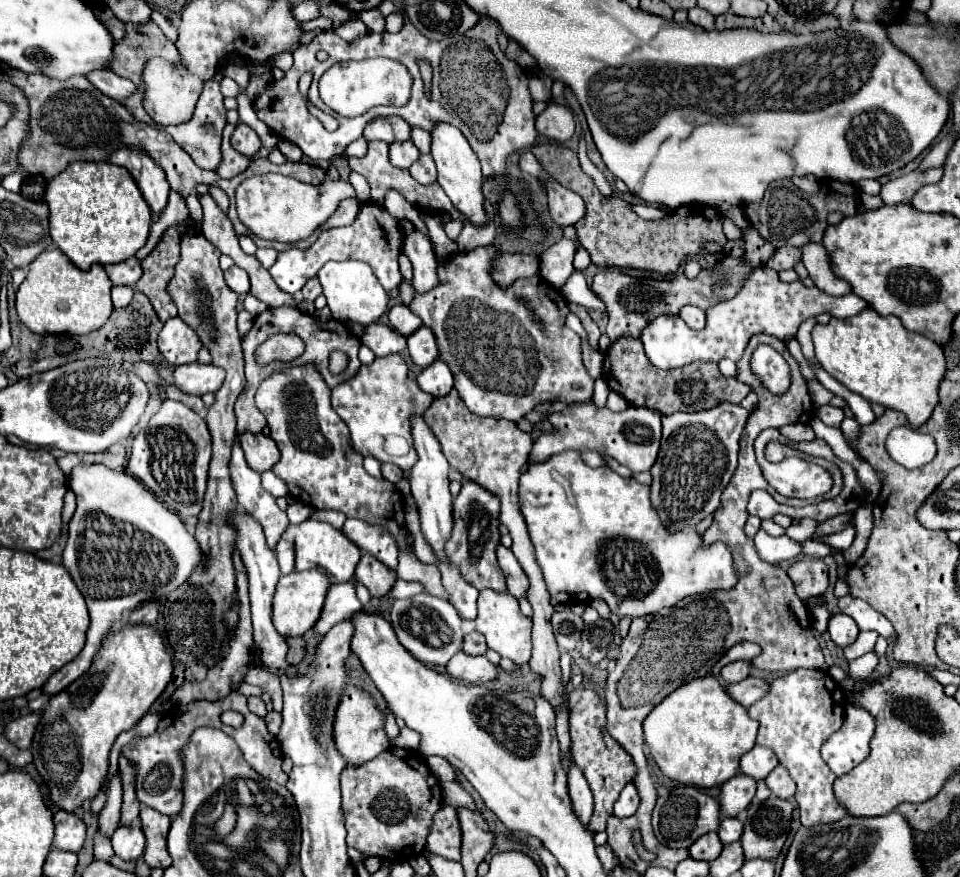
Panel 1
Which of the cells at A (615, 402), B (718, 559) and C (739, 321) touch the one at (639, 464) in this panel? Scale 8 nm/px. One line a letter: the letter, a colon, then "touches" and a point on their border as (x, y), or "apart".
A: touches (617, 411)
B: touches (553, 455)
C: apart

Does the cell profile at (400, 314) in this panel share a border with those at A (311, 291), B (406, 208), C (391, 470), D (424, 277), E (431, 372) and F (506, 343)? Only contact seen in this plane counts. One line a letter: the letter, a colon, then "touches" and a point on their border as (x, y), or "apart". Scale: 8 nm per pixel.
A: apart
B: apart
C: apart
D: apart
E: apart
F: touches (414, 312)

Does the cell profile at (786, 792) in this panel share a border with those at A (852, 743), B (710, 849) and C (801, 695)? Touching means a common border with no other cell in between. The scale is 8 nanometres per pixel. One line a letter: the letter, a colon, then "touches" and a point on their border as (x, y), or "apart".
A: apart
B: apart
C: touches (791, 777)

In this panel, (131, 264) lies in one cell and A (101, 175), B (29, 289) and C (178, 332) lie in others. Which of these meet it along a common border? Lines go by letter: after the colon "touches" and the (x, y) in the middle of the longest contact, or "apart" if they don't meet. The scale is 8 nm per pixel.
A: touches (119, 262)
B: touches (111, 282)
C: apart

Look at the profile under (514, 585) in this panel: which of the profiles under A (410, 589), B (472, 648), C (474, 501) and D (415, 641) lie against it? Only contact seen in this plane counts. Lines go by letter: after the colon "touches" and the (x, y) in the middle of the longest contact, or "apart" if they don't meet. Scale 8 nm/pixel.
A: apart
B: apart
C: touches (500, 568)
D: apart

